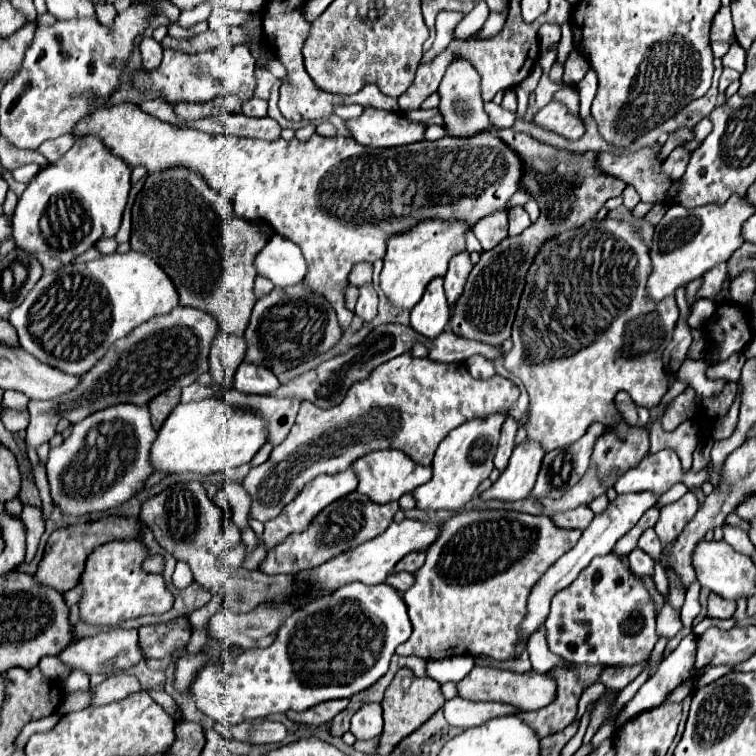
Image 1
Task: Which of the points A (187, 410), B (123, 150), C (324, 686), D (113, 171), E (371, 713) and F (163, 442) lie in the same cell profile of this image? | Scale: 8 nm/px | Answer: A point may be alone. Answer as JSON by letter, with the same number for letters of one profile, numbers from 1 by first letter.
{"A":1,"B":2,"C":3,"D":4,"E":5,"F":1}

